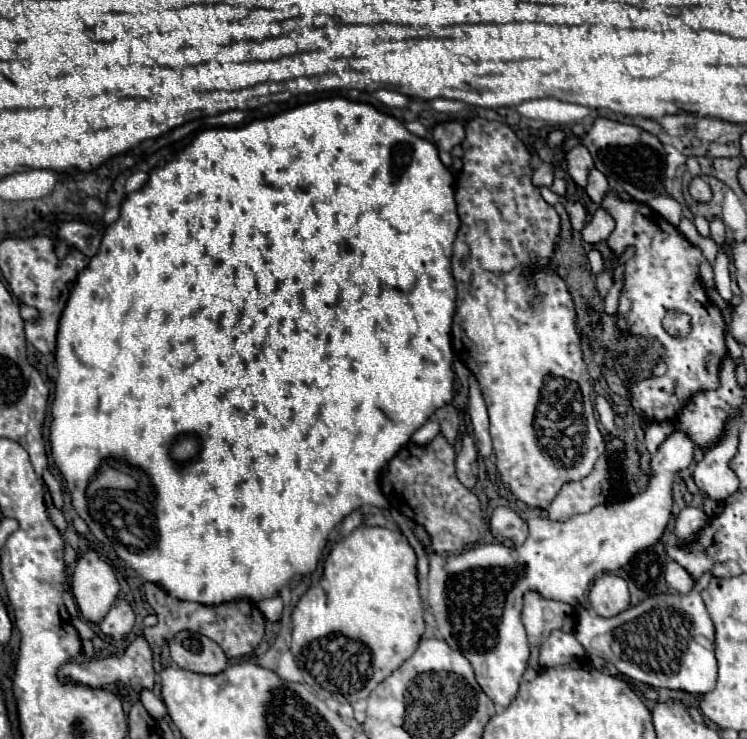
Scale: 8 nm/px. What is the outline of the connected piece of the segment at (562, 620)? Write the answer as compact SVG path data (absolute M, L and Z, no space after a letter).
M536 593L524 595L524 611L522 621L528 633L528 643L540 647L544 639L556 629L572 631L574 629L574 609L566 603L556 603L548 599L540 599Z

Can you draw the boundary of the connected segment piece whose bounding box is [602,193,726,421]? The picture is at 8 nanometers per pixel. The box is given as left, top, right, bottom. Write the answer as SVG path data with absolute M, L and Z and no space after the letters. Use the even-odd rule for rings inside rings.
M616 193L606 195L602 207L616 219L616 229L608 237L610 249L620 255L626 245L636 245L636 253L626 261L624 289L620 297L618 325L634 335L656 337L664 349L668 371L664 377L648 377L632 387L632 405L646 421L670 421L676 417L686 401L704 389L718 387L720 361L726 355L724 317L710 301L704 287L698 283L698 265L702 253L692 245L674 225L644 203L622 201ZM668 311L690 315L690 333L686 337L672 337L664 331L662 319Z

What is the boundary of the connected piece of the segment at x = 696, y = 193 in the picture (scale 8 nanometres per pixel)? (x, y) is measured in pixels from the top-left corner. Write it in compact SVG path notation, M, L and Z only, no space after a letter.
M694 177L690 181L688 191L690 191L692 199L698 201L698 203L710 203L712 201L712 189L710 189L710 185L702 177Z

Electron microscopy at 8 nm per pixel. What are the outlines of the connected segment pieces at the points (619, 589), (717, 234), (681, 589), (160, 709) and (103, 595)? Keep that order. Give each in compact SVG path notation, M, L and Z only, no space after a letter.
M616 575L598 577L588 593L588 599L600 617L614 617L630 607L628 585Z
M714 219L712 223L710 223L710 237L720 245L720 247L724 247L724 237L726 237L726 227L724 227L724 223L720 221L720 219Z
M668 561L664 575L666 575L668 587L670 587L672 591L680 593L680 595L686 595L688 591L694 589L694 583L696 583L694 577L692 577L682 565L678 565L676 561Z
M144 689L142 695L140 695L140 699L142 699L146 711L148 711L152 717L156 717L156 719L164 719L164 717L166 717L166 705L164 705L164 701L158 699L152 691Z
M96 549L84 551L72 569L72 593L80 613L88 621L100 623L108 607L116 601L118 591L120 583L112 565L102 561Z

